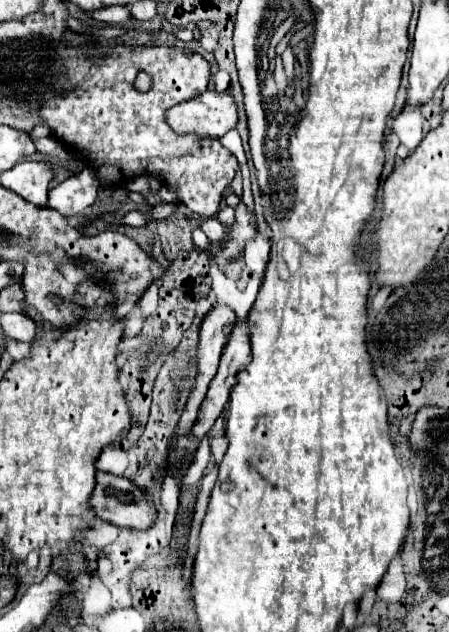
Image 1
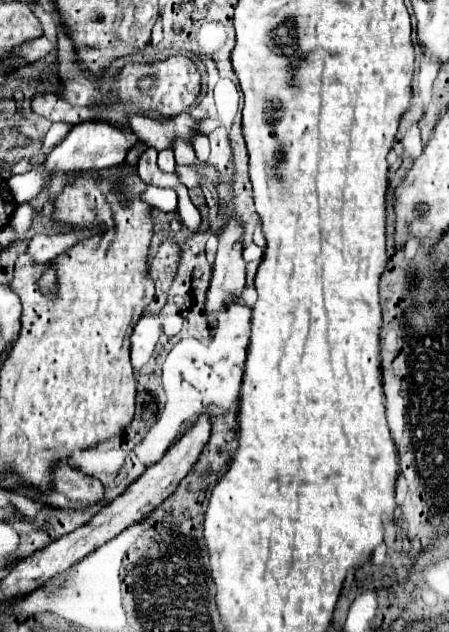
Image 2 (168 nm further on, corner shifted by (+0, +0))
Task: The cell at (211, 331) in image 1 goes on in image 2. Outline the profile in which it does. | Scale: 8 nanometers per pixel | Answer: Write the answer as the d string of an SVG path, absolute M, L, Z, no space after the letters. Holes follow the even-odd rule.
M231 219L219 235L219 251L215 257L211 285L207 289L205 311L213 323L227 303L239 299L245 287L245 261L241 251L241 227L235 219Z

